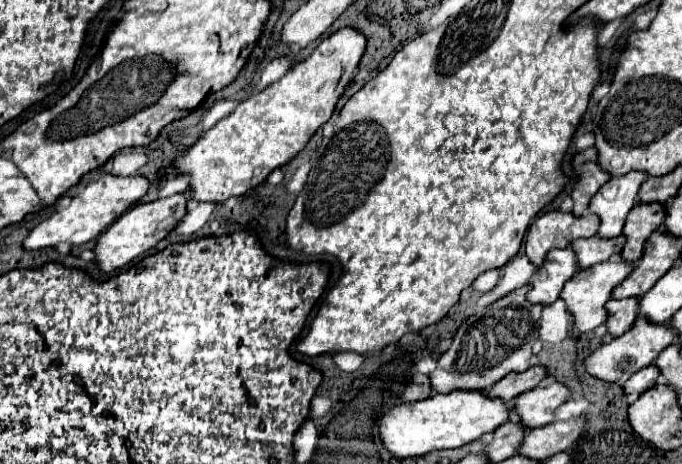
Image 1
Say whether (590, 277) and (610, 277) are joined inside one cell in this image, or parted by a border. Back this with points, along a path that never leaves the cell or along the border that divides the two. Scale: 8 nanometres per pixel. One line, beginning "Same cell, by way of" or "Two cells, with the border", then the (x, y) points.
Same cell, by way of (601, 277)

